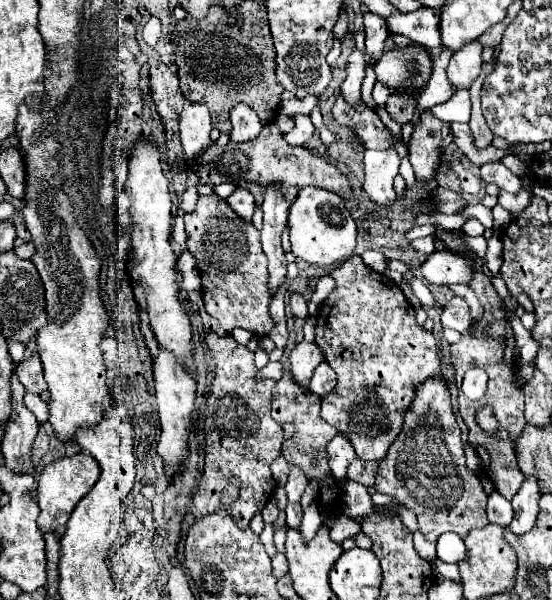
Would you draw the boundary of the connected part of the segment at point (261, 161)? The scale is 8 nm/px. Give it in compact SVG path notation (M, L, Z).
M266 124L260 132L258 138L250 140L250 142L228 142L224 148L220 148L218 144L210 144L210 148L206 148L206 152L202 152L202 156L198 156L198 164L186 164L188 172L194 172L198 176L198 184L202 182L210 182L212 186L220 184L220 182L228 182L228 180L256 180L260 184L268 184L268 182L280 182L282 184L282 194L288 200L294 200L298 190L302 186L318 186L318 188L326 188L332 190L336 194L340 194L342 198L352 198L352 190L348 184L348 178L344 174L338 172L338 168L322 158L312 156L304 146L290 146L276 124Z

